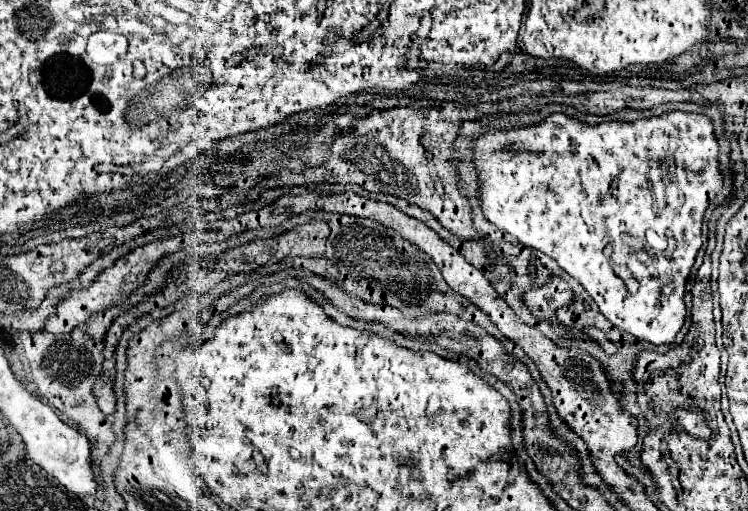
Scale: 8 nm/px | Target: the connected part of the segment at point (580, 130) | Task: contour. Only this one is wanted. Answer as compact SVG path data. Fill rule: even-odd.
M555 112L543 118L535 126L525 128L489 128L479 138L471 140L471 162L477 170L477 186L479 186L479 202L483 208L483 216L495 224L499 230L515 236L521 244L535 248L547 256L551 256L571 278L575 278L587 294L595 300L601 314L619 330L635 336L637 340L647 340L655 346L671 344L677 332L685 322L685 286L695 264L695 256L701 248L701 226L703 216L709 204L715 202L715 196L723 190L723 170L719 168L719 142L713 130L713 120L703 114L693 112L669 112L653 118L641 118L637 122L621 122L611 120L603 124L589 126L575 116L565 112Z

